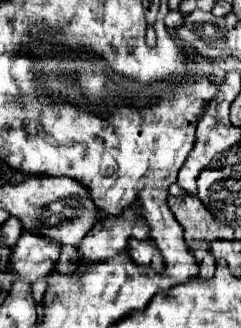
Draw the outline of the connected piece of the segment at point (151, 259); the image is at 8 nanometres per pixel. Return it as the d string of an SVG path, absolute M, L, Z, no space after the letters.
M129 239L129 247L127 247L127 255L133 259L135 265L141 267L151 267L159 273L165 271L165 263L161 257L161 251L157 251L159 247L155 247L151 243L151 239L145 241L137 241L137 239Z

